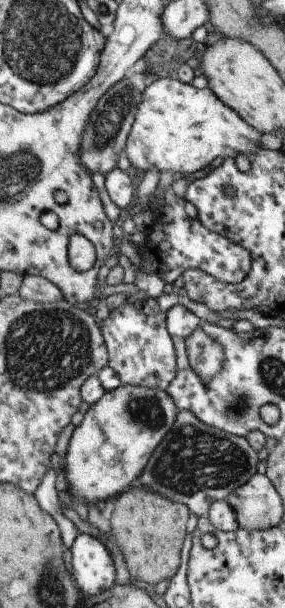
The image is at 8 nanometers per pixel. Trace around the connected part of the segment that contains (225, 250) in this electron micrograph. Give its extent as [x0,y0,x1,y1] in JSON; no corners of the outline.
[137,187,249,284]

